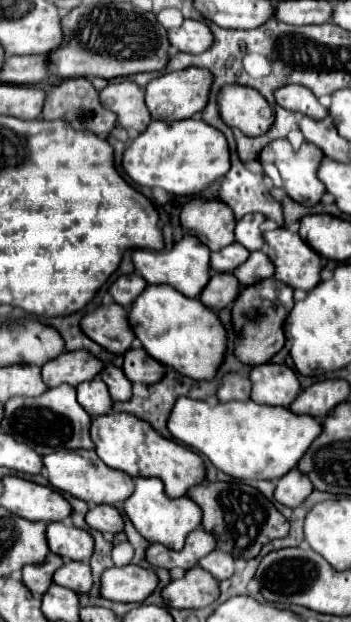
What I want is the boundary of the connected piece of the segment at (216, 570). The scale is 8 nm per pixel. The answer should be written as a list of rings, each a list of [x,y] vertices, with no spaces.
[[[213,550],[203,560],[199,560],[199,566],[203,570],[207,570],[217,580],[229,578],[235,572],[235,566],[233,564],[235,564],[235,560],[227,552],[221,552],[221,550]]]

